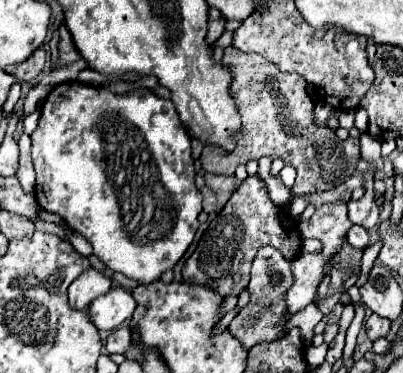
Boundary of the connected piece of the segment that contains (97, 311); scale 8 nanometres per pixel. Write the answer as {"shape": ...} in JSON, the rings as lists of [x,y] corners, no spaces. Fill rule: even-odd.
{"shape":[[[119,286],[111,288],[105,296],[91,302],[91,322],[101,332],[111,332],[129,320],[135,312],[135,300],[131,294]]]}

